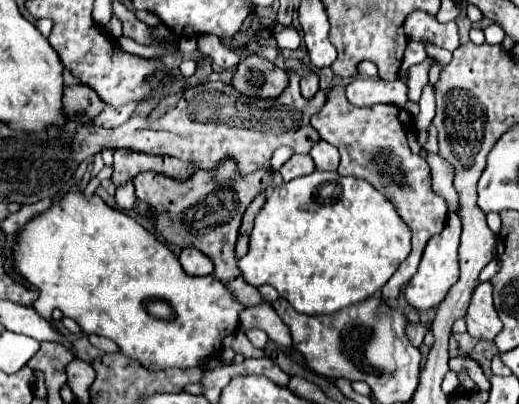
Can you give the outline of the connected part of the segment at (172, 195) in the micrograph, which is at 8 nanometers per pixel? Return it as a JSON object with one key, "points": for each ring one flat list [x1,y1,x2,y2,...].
{"points":[[222,165,218,173,194,171,186,181,176,181,154,171,146,171,134,177,134,185,136,197,148,203,154,229,164,237,166,243,196,247,206,253,214,261,214,277,218,277,224,285,230,285,230,291,234,291,242,305,258,305,262,303,262,297,256,287,244,281,234,247,246,207,260,191,272,185,272,177,274,175,268,169,252,173,250,177,234,177,234,169,230,169,230,165]]}

